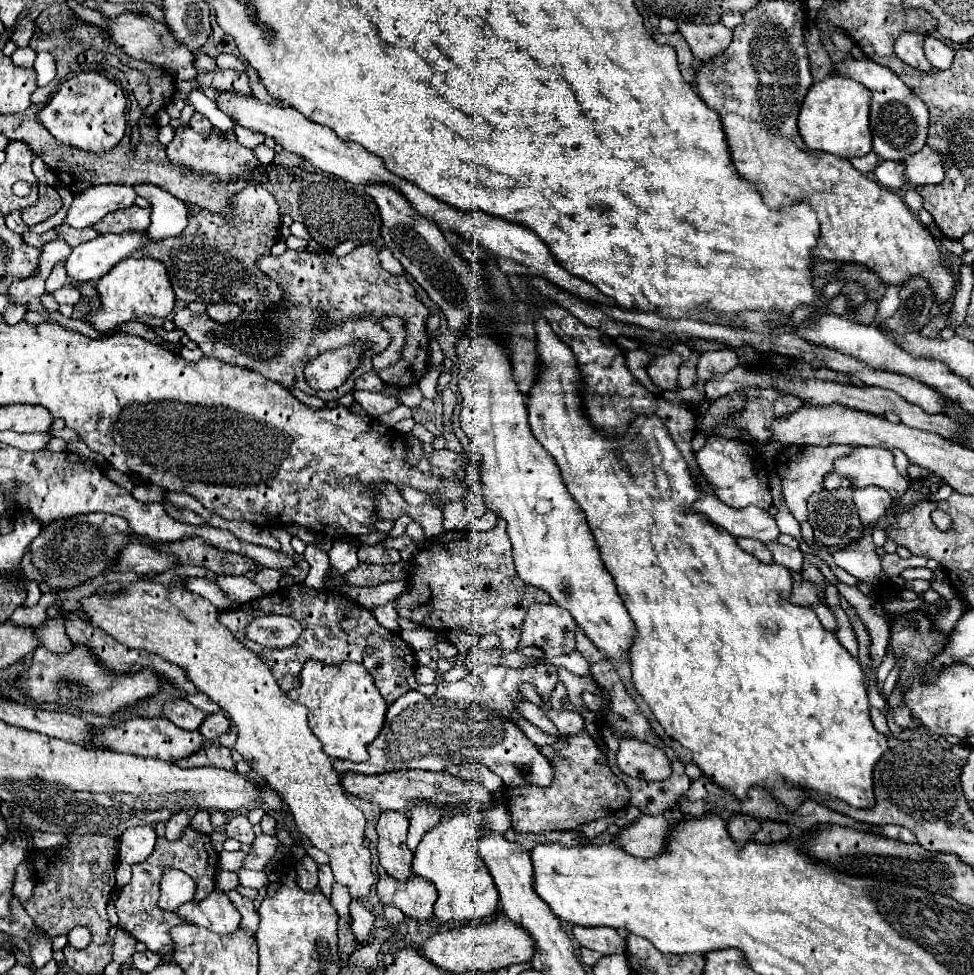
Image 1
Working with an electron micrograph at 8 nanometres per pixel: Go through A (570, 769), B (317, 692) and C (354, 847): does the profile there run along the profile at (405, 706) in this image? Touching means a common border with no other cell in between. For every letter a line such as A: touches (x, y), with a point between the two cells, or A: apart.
A: touches (536, 784)
B: touches (373, 739)
C: touches (334, 768)

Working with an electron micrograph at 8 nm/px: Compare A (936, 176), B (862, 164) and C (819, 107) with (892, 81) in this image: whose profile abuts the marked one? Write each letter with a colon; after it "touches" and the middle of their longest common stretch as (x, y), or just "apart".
A: touches (914, 153)
B: touches (877, 155)
C: touches (868, 104)

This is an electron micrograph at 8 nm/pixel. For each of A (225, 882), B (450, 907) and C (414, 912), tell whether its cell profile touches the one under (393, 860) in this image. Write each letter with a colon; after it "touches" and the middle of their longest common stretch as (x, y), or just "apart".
A: apart
B: touches (411, 863)
C: touches (399, 880)

